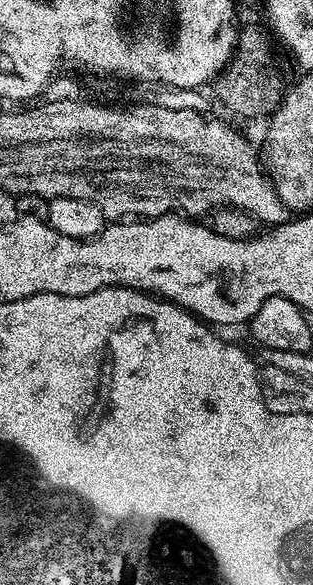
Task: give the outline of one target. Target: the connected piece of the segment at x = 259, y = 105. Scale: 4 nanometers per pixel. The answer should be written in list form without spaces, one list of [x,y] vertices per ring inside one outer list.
[[[242,28],[239,33],[235,56],[227,68],[212,82],[211,90],[237,117],[268,118],[287,92],[287,83],[281,78],[281,69],[273,58],[269,37],[261,29]]]

